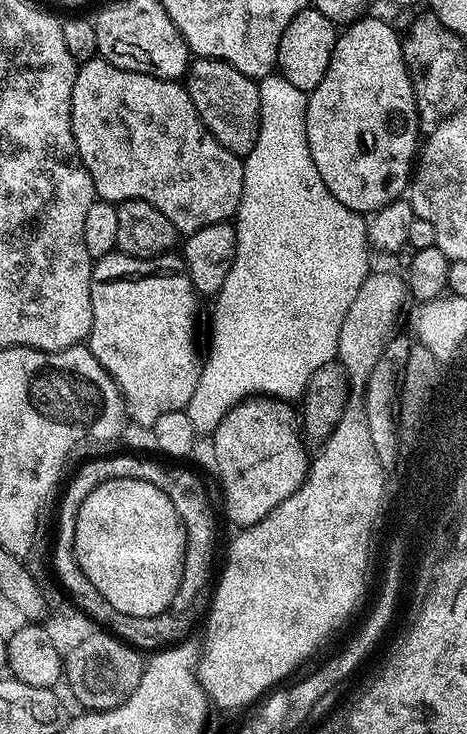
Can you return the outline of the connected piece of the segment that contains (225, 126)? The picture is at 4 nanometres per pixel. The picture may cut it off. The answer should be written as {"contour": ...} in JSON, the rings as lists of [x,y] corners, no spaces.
{"contour":[[[207,58],[193,59],[186,76],[186,87],[194,102],[194,110],[198,110],[213,138],[236,156],[247,157],[248,152],[254,150],[260,129],[259,83],[225,60]]]}

